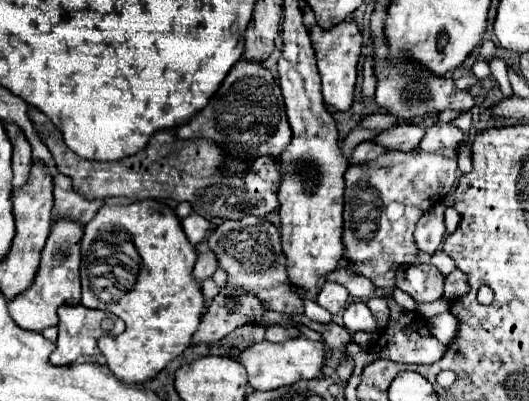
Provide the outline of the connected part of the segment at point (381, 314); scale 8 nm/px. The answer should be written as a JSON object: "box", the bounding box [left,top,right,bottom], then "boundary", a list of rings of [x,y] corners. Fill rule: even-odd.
{"box":[368,296,390,326],"boundary":[[[386,296],[370,298],[368,308],[376,314],[376,318],[380,318],[380,326],[386,326],[386,322],[390,318],[390,308],[388,308],[388,302],[386,302]]]}

